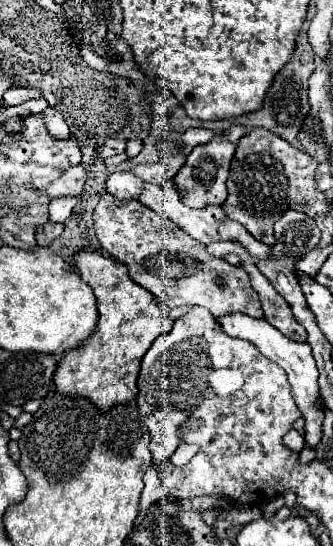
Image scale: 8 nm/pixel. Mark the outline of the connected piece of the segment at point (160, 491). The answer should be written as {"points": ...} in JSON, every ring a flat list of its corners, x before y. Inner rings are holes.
{"points":[[153,463,149,465,149,469,147,469,147,473,143,477,143,483,145,483,145,489,143,489,143,495,141,495,141,513,139,513,137,523,135,523,137,529,141,525,141,519,145,517,147,507,151,503,157,503,157,501,169,497,169,491,165,491,165,487,161,487,161,477,157,475,157,467,153,467]]}

